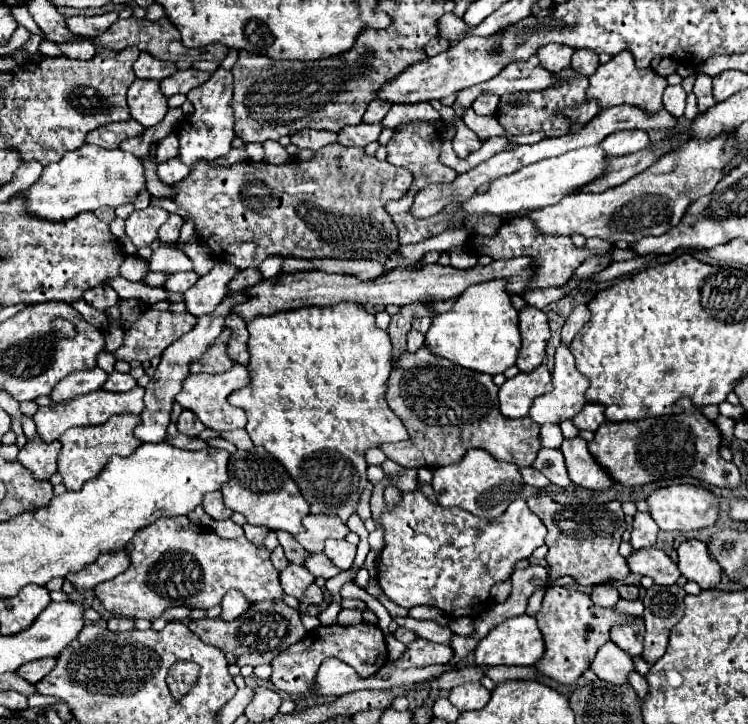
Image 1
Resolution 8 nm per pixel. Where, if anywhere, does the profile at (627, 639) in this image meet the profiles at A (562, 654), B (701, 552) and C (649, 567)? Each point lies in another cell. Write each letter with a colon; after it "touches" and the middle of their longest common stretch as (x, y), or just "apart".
A: touches (618, 624)
B: apart
C: apart

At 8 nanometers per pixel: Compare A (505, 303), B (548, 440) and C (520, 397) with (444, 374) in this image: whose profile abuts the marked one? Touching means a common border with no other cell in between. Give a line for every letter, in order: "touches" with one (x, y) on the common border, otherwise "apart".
A: touches (456, 363)
B: touches (539, 437)
C: touches (501, 411)

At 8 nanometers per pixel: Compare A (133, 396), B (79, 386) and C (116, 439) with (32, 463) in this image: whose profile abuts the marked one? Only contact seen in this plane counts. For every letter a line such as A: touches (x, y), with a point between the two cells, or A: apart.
A: touches (44, 440)
B: apart
C: touches (58, 454)

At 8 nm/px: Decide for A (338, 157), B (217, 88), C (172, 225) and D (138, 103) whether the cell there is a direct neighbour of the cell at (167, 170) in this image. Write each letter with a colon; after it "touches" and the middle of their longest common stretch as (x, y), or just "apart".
A: touches (182, 178)
B: touches (183, 162)
C: apart
D: apart

